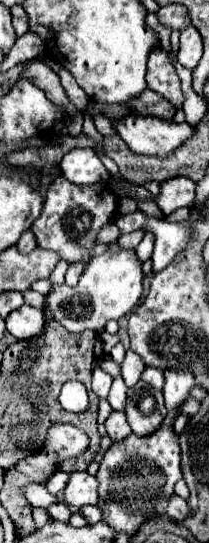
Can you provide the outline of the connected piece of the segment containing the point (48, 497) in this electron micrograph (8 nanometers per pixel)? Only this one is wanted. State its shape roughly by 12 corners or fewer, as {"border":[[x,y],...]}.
{"border":[[44,485],[26,487],[26,499],[32,507],[48,509],[60,503],[58,495],[48,493]]}

